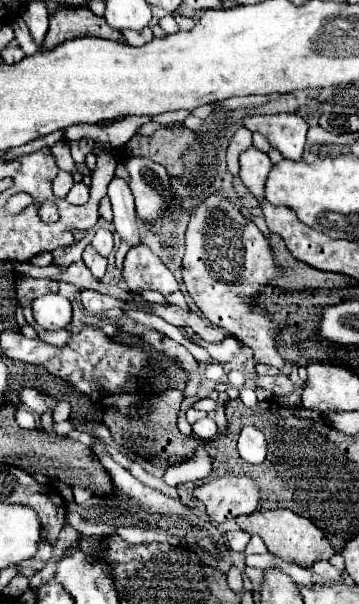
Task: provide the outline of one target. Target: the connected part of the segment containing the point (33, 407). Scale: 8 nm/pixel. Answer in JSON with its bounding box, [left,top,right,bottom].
[20,387,58,413]

